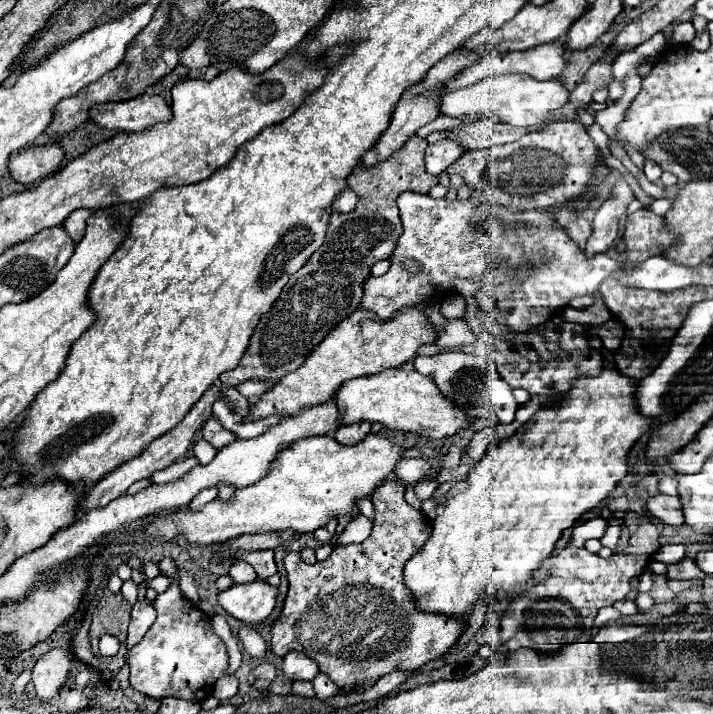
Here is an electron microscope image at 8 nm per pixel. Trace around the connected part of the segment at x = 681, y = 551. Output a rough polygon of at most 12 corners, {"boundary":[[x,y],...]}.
{"boundary":[[684,545],[660,547],[654,557],[662,563],[680,563]]}

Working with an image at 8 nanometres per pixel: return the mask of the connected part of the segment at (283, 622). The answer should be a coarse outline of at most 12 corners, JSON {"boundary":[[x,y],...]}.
{"boundary":[[400,481],[364,543],[284,557],[270,649],[344,691],[418,671],[464,631],[420,613],[404,565],[432,521]]}

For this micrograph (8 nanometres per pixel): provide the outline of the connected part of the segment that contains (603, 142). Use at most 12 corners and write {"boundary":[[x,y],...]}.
{"boundary":[[594,123],[586,129],[600,151],[608,153],[608,135]]}

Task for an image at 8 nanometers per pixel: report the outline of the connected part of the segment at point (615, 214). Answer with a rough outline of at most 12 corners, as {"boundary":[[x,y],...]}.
{"boundary":[[622,177],[596,211],[588,257],[604,253],[618,237],[618,221],[632,201]]}

